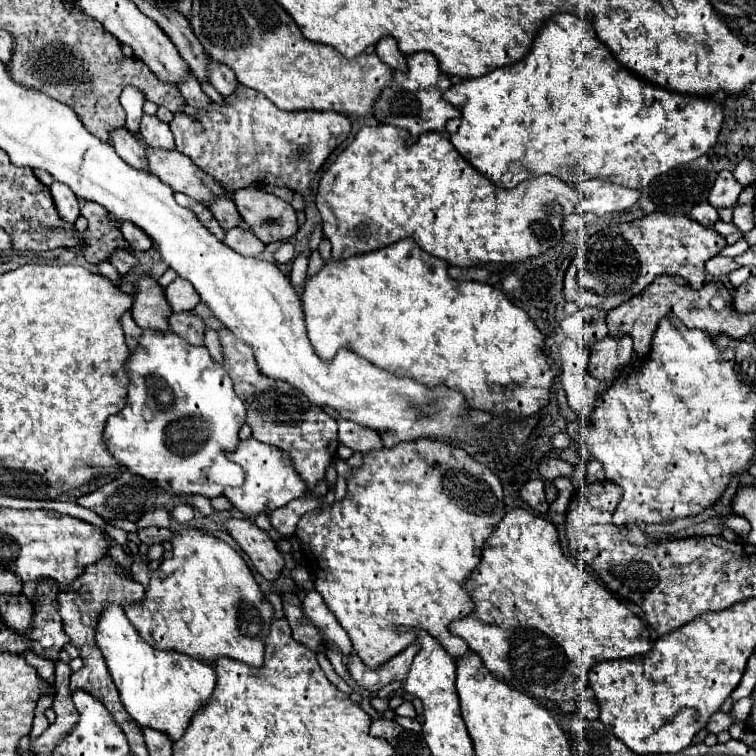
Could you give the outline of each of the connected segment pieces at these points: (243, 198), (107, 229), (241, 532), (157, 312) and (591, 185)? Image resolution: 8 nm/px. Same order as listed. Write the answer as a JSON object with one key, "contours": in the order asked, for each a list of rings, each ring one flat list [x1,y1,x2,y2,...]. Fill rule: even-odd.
{"contours":[[[259,188,235,190,233,202,245,224,265,244,287,240,299,230,293,206]],[[85,202,81,208,81,214,89,220,89,226,85,230,87,246,83,250,85,260,89,264,99,264,111,258,111,254,119,248,129,250,125,238,121,236,119,224,115,224,107,210,95,202]],[[227,520,227,530,233,536,233,540,241,546,241,550,249,556,253,562,255,570,265,578,265,580,277,580,281,574,285,560,281,552,277,550,275,542,267,532,257,528,251,520]],[[143,276,137,284,137,294,135,304,131,308,133,320,141,326,141,328,149,328,155,332,167,332,169,328,169,316,173,314,163,288,149,276]],[[583,180,577,188,583,194,583,200,575,208,577,214,593,212,597,216,605,216,611,212,621,212,631,208,641,196,639,190,629,190,607,180]]]}

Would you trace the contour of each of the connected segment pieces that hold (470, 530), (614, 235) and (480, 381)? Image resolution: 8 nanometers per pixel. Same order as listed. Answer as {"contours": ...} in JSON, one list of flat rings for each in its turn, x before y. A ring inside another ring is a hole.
{"contours":[[[413,440,413,442,403,442,403,444,395,446,395,448,373,450,367,456,363,456,363,466,359,470,351,470,345,460,339,460,337,462,337,474,345,474,345,478,347,478,347,496,345,496,345,500,343,502,333,502,333,506,329,506,325,510,315,510,315,512,305,514,299,520,299,524,297,524,295,536,301,540,303,552,311,560,317,560,317,562,309,562,311,570,317,576,315,578,315,590,323,596,327,608,335,614,335,618,339,620,343,630,349,634,355,654,369,668,383,666,387,660,391,660,393,656,397,656,399,652,403,652,409,644,413,644,417,640,415,632,399,632,397,630,399,626,405,626,405,628,425,630,429,636,433,636,439,642,439,646,449,656,453,654,453,658,461,658,469,650,469,646,465,644,463,638,459,638,459,636,449,632,449,624,453,620,459,620,459,618,467,616,469,612,473,612,473,602,471,602,471,596,469,596,469,592,465,588,465,582,471,578,473,570,481,562,485,540,491,536,495,526,501,522,501,516,505,514,503,488,501,488,499,478,487,466,479,464,477,460,473,460,463,448,453,446,453,444,445,444,445,442,439,442,439,440]],[[649,214,641,220,609,226,609,228,589,236,565,272,563,294,565,294,565,300,577,302,577,306,595,306,595,308,609,312,609,310,621,306,623,302,631,300,633,296,637,296,661,274,681,276,691,284,691,288,699,290,705,284,705,262,709,258,717,256,725,246,727,246,727,242,721,234,717,234,713,228,699,226,695,220,691,220,687,216]],[[405,238,401,242,395,242,395,244,387,246,387,248,367,252,367,254,361,254,361,256,353,256,353,258,347,258,347,260,327,260,323,270,305,282,303,292,301,292,301,302,303,302,309,340,311,340,313,348,323,356,323,360,331,360,331,358,335,358,337,350,347,348,347,350,363,356,371,364,383,368,383,370,395,372,399,376,409,376,417,382,423,382,425,386,447,386,449,390,457,390,467,398,467,406,471,406,471,410,483,410,483,412,497,414,497,416,509,414,513,418,529,418,529,416,533,416,535,412,539,412,541,408,547,406,547,402,551,398,551,390,553,390,555,380,559,376,557,364,553,360,549,360,547,354,545,354,545,336,539,332,539,328,527,316,525,310,511,304,501,290,497,290,489,284,467,282,467,280,457,282,457,280,449,278,447,264,443,260,423,252,411,238]]]}

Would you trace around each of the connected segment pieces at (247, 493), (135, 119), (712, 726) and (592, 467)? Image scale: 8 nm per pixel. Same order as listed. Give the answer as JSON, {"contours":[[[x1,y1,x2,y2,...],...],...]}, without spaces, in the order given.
{"contours":[[[255,438,241,440,239,446,237,446,237,450,231,452,229,458,243,468,243,472,245,472,245,484,239,486,239,488,227,488,225,490,225,498,239,512,243,512,247,518,255,518,261,512,271,514,273,510,285,506,287,502,291,502,295,498,305,496,305,492,307,492,307,482,295,470,293,460,289,458,289,454,281,452,275,446,263,444,263,442,255,440]],[[127,86,121,94,121,104,127,112,127,130,131,130,131,134,139,134,139,122,141,122,141,116,143,116,143,102,145,102,145,96,133,88,133,86]],[[717,712,717,714,711,716,711,720,709,720,709,724,707,724,707,730,713,732,713,734,719,734,719,732,723,732,723,730,729,730,733,724,735,724,735,720,733,720,731,714]],[[587,462,586,464,586,481,597,482,597,480,605,480,605,474,603,474,603,468,599,466,599,462]]]}

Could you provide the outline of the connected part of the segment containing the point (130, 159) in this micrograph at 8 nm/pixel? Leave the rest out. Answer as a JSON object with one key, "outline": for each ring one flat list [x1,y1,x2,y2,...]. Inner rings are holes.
{"outline":[[125,128,111,132,111,142,115,152,137,170,147,170,147,150,139,138,133,138]]}

